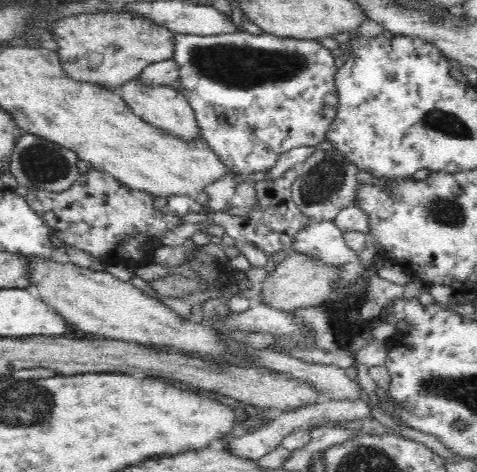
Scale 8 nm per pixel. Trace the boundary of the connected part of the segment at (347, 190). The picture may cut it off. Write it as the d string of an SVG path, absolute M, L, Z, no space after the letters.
M314 149L305 162L296 164L295 180L291 182L292 200L309 222L333 221L343 208L353 205L352 195L359 186L357 167L335 149Z

